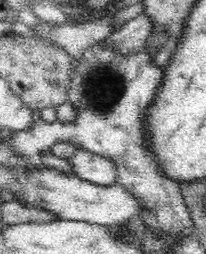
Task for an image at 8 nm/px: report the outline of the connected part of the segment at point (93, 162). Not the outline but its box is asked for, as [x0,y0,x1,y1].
[69,149,117,186]

